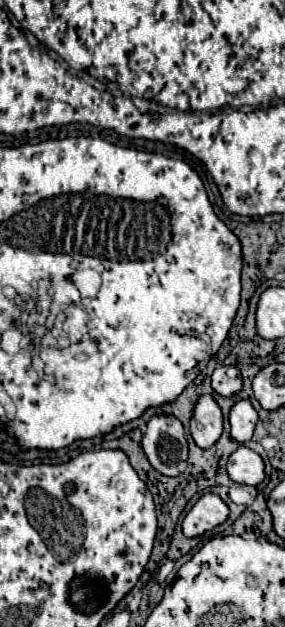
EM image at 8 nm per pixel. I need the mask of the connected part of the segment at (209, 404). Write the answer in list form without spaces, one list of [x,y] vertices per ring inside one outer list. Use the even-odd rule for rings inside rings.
[[[201,394],[197,398],[191,418],[191,436],[199,448],[213,446],[223,432],[223,416],[211,394]]]

